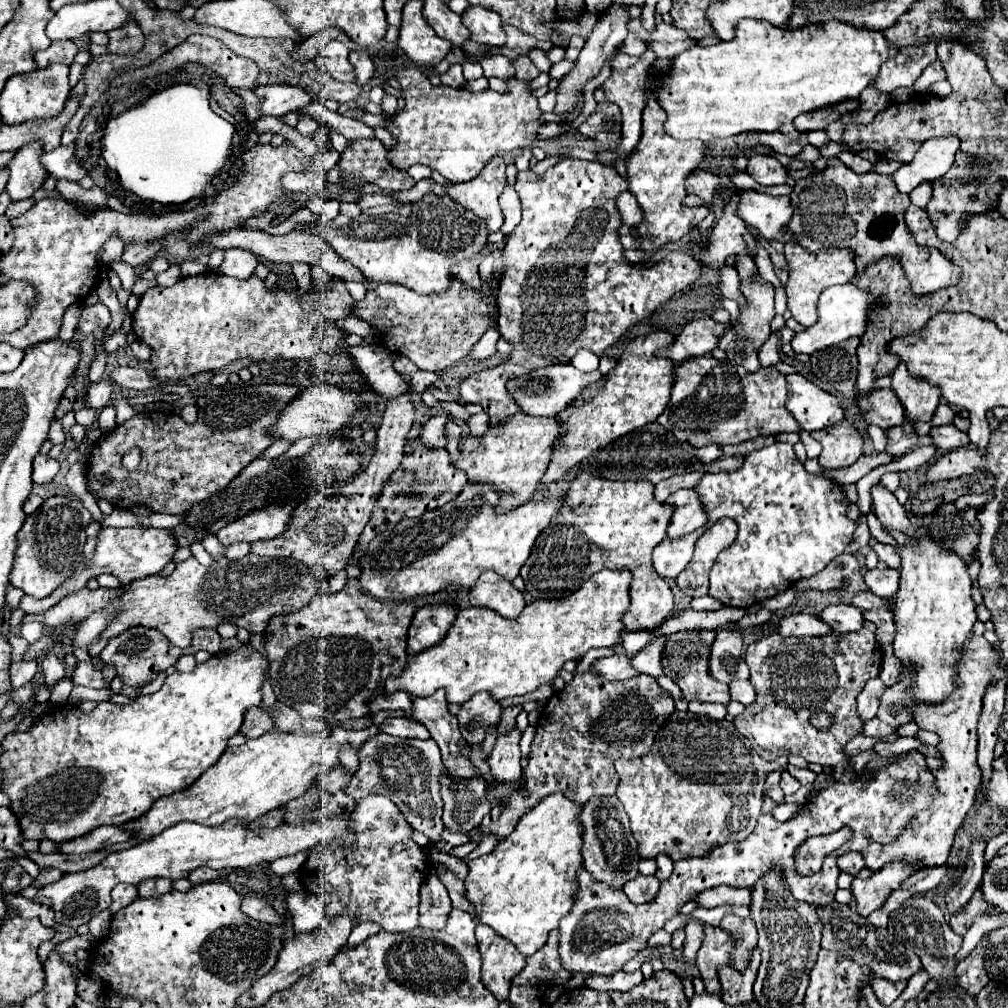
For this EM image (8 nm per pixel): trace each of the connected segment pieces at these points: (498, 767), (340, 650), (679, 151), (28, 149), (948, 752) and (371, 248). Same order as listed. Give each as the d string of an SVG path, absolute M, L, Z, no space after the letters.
M513 728L507 734L499 734L497 742L489 754L489 768L495 780L499 782L513 782L521 778L521 750L519 750L519 740L521 740L521 730Z
M347 584L339 594L313 596L313 600L295 614L271 618L263 632L265 652L269 660L269 682L275 696L285 706L297 710L303 718L329 718L345 722L363 718L379 710L403 710L411 718L411 696L403 692L383 694L383 682L391 674L401 674L407 662L407 630L415 614L413 602L385 604L377 598L361 594L357 584Z
M649 92L647 106L643 110L641 140L625 160L629 192L637 198L637 204L643 210L643 222L631 228L631 236L641 240L641 250L645 252L645 258L641 260L641 264L651 262L655 250L667 246L669 242L681 240L709 214L707 206L685 208L681 204L681 200L685 198L685 178L703 160L705 146L701 142L691 142L691 140L683 142L683 140L665 136L665 130L663 130L665 120L667 120L667 114L659 110L659 104L651 98L651 92Z
M31 142L17 150L13 162L7 166L9 168L9 182L7 182L7 192L11 194L11 200L25 200L31 198L35 190L39 190L49 178L47 170L41 164L41 154L43 154L43 144L41 142Z
M973 636L963 644L963 658L955 666L955 690L953 694L939 704L915 704L913 722L921 730L931 730L939 736L939 758L943 762L941 768L933 770L937 794L933 796L931 806L921 810L911 818L911 822L903 828L899 838L891 844L871 844L861 856L865 860L865 868L871 872L879 872L883 866L891 862L903 862L919 868L943 866L947 862L953 836L961 826L965 814L975 804L975 792L981 786L981 768L977 764L977 720L981 714L983 692L995 678L1003 678L1007 674L1007 666L1001 662L999 654L995 654L993 646L983 636Z
M425 196L423 200L413 204L413 214L403 218L399 214L361 214L357 218L349 218L339 214L331 222L321 222L313 218L311 222L301 222L299 226L309 224L325 244L329 244L335 254L347 262L351 262L363 280L365 288L373 290L383 282L401 284L417 294L443 292L449 286L451 274L449 268L463 258L473 258L479 254L487 254L487 228L475 214L469 210L459 210L449 196Z

